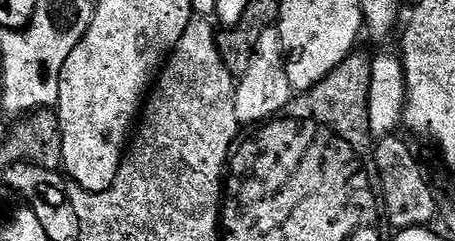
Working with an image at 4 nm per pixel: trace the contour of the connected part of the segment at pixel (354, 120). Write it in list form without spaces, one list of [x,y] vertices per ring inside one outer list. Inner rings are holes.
[[[352,53],[341,65],[320,81],[317,86],[304,94],[296,94],[283,108],[287,115],[301,115],[305,111],[311,114],[312,118],[322,120],[322,123],[330,124],[340,135],[346,136],[350,144],[354,145],[356,151],[368,153],[372,146],[372,132],[368,126],[367,98],[370,91],[370,75],[372,64],[367,64],[367,59],[358,53]]]

